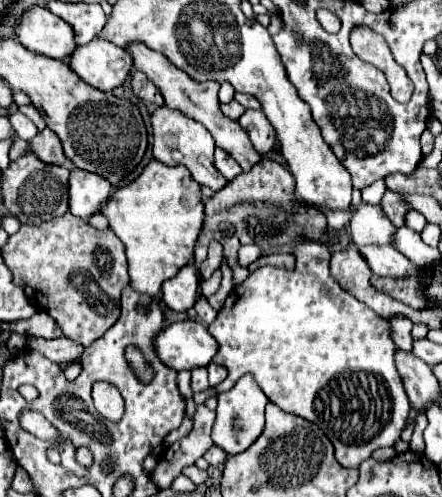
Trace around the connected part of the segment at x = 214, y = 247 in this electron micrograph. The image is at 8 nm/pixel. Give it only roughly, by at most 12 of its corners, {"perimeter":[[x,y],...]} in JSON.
{"perimeter":[[211,241],[207,259],[199,265],[203,279],[219,269],[223,247]]}

